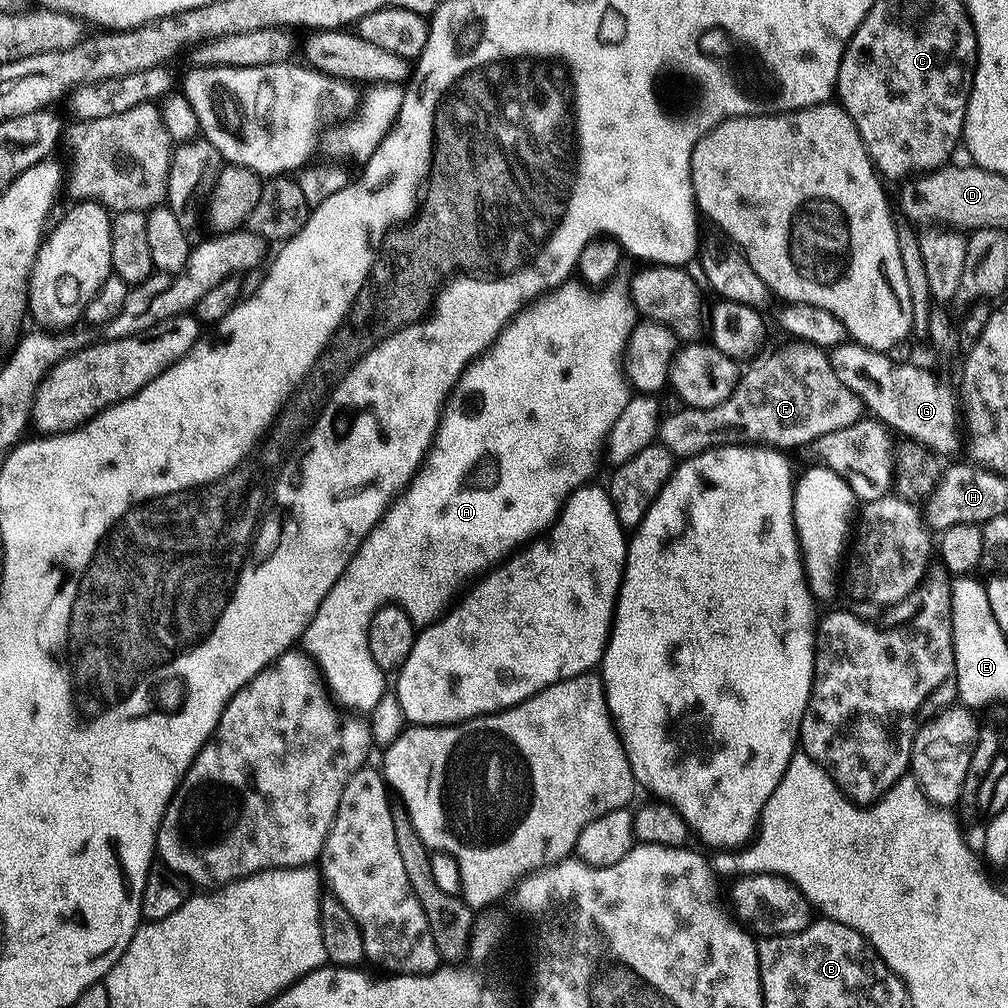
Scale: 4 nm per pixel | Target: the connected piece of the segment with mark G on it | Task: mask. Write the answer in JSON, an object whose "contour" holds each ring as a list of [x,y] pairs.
{"contour":[[[845,342],[840,344],[838,347],[833,348],[829,351],[828,354],[829,360],[831,362],[831,368],[834,370],[835,374],[838,375],[838,378],[841,379],[842,384],[844,386],[849,387],[851,392],[859,397],[861,401],[861,405],[867,410],[867,408],[871,411],[869,412],[875,419],[879,420],[880,423],[884,424],[885,427],[888,427],[891,431],[895,433],[902,433],[902,436],[905,439],[910,439],[915,441],[918,444],[923,445],[929,451],[936,453],[937,455],[943,456],[942,454],[952,454],[954,453],[960,446],[960,424],[962,428],[962,418],[958,416],[958,406],[960,407],[959,397],[956,396],[953,390],[942,380],[940,380],[936,376],[936,372],[933,369],[916,367],[913,364],[900,364],[894,363],[890,361],[887,353],[882,353],[878,351],[872,351],[869,348],[863,347],[860,344],[855,342]]]}

